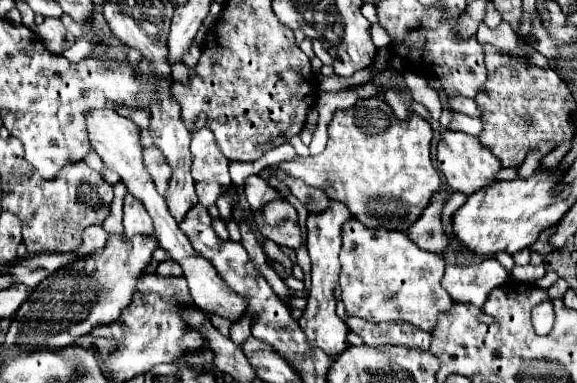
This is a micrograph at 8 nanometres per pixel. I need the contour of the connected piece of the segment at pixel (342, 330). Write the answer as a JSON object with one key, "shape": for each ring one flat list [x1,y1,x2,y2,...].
{"shape":[[331,200,329,206,319,214,309,214,307,218,307,250,311,256,311,276,313,284,307,298,307,308,303,310,303,316,299,318,299,326,305,330,311,346,319,346,323,352,341,354,347,348,347,324,335,314,335,296,333,290,339,286,341,266,339,266,339,248,341,248,341,226,351,220,351,212,345,204]]}

